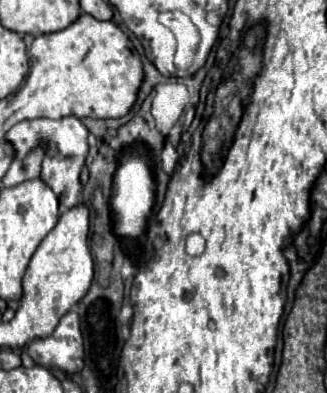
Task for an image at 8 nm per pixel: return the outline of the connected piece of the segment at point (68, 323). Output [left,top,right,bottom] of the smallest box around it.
[27,310,83,374]

